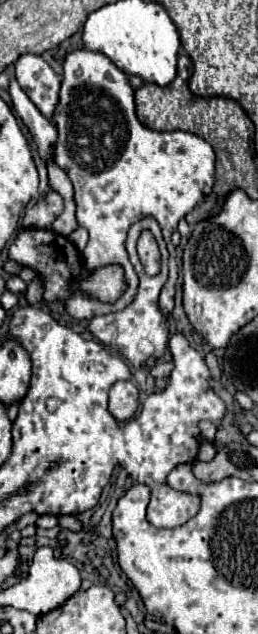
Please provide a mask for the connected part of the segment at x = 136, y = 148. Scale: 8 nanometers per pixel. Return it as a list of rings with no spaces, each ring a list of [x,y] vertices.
[[[77,49],[77,51],[73,51],[73,53],[67,55],[63,67],[65,67],[65,73],[63,73],[63,83],[61,83],[61,97],[59,97],[59,105],[57,105],[55,117],[53,117],[55,127],[57,127],[57,133],[59,133],[59,139],[57,139],[57,145],[55,145],[55,161],[57,161],[57,165],[69,175],[69,179],[71,179],[71,183],[73,183],[73,189],[75,189],[75,205],[77,205],[77,221],[79,221],[79,225],[83,225],[83,227],[87,229],[89,234],[87,247],[83,250],[85,271],[87,271],[87,273],[93,273],[93,271],[97,271],[97,269],[101,269],[101,267],[105,267],[105,265],[121,265],[123,271],[125,271],[125,283],[127,283],[125,293],[123,293],[115,303],[103,303],[103,301],[97,301],[97,299],[89,297],[85,291],[73,291],[73,293],[69,295],[69,299],[63,301],[65,311],[67,311],[73,319],[91,319],[91,317],[95,317],[95,315],[103,315],[103,313],[111,313],[111,311],[121,311],[121,309],[125,309],[125,307],[133,301],[133,297],[135,297],[135,293],[137,293],[137,275],[135,275],[135,269],[133,269],[133,265],[129,263],[129,257],[127,257],[127,251],[125,251],[125,237],[127,237],[127,229],[129,229],[131,223],[135,223],[135,221],[141,219],[143,215],[153,215],[153,217],[157,219],[157,223],[161,225],[161,229],[163,229],[163,237],[165,237],[165,241],[167,241],[169,260],[171,260],[169,262],[169,281],[167,281],[165,287],[163,287],[163,293],[161,293],[161,297],[159,297],[159,305],[161,305],[161,311],[163,311],[163,313],[171,313],[171,309],[173,309],[173,295],[175,295],[175,281],[177,281],[178,278],[178,264],[175,261],[177,259],[176,247],[171,245],[171,233],[177,229],[179,219],[183,219],[197,203],[203,201],[205,195],[211,193],[213,175],[215,175],[215,153],[213,153],[211,145],[209,145],[205,139],[197,137],[195,133],[187,133],[187,131],[183,131],[183,133],[157,133],[157,131],[153,131],[153,129],[143,127],[143,125],[139,123],[139,119],[135,117],[133,87],[129,85],[127,75],[125,75],[123,71],[119,71],[105,55],[95,53],[95,51],[87,51],[87,49]]]

